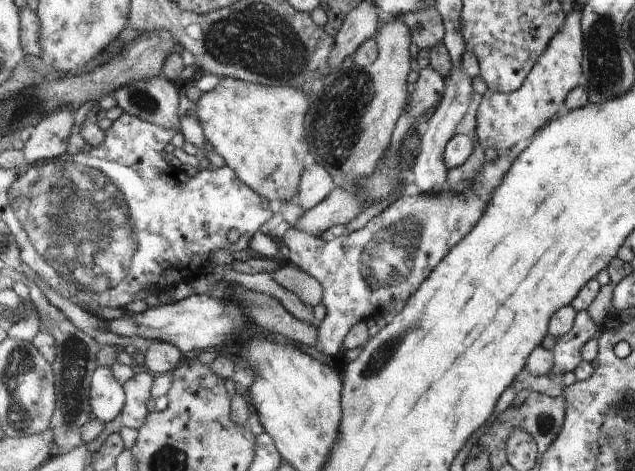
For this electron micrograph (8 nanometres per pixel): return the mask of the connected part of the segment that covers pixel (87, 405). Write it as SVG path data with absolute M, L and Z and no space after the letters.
M31 280L29 287L30 299L37 304L42 319L40 331L53 332L58 341L59 353L57 361L54 363L54 370L59 390L59 405L52 421L52 430L58 452L68 454L84 443L83 428L89 420L96 417L92 408L92 379L100 366L98 357L104 346L97 339L76 327L75 323L72 323L61 309L55 307L47 299L47 295L43 293L43 289L37 283Z

